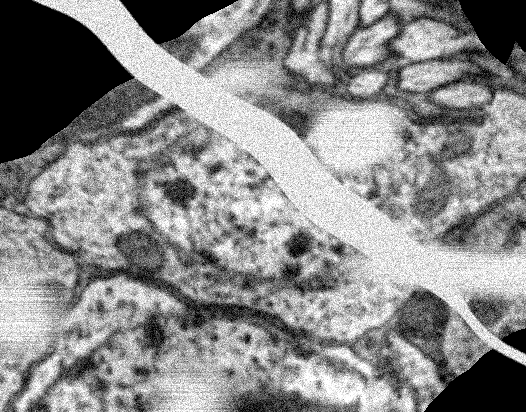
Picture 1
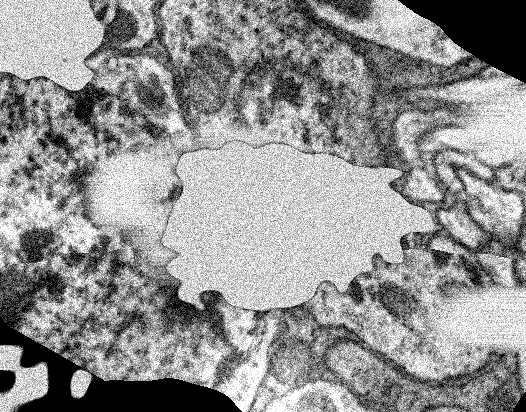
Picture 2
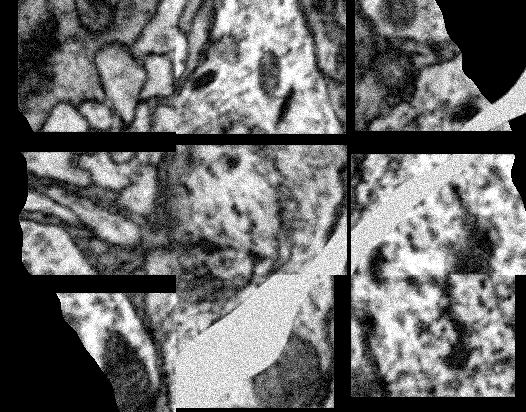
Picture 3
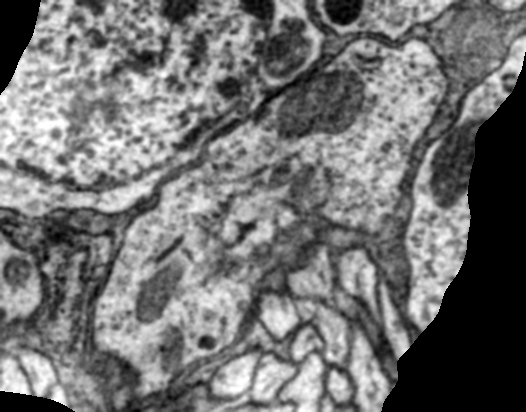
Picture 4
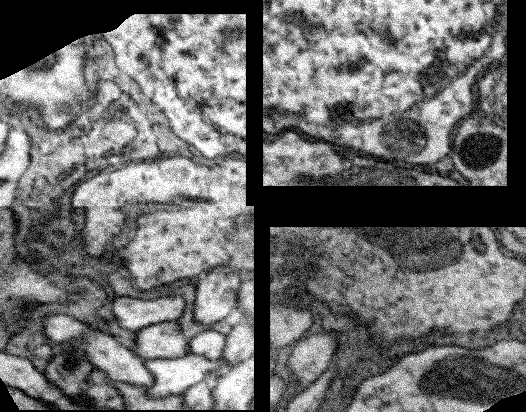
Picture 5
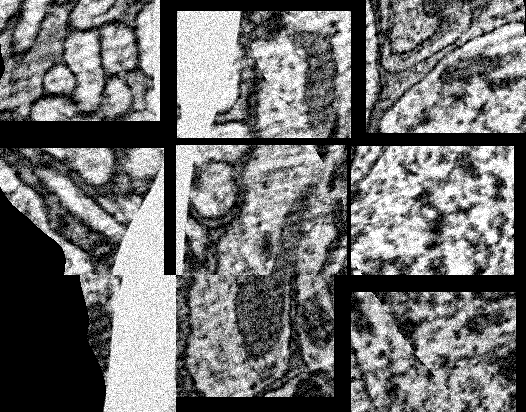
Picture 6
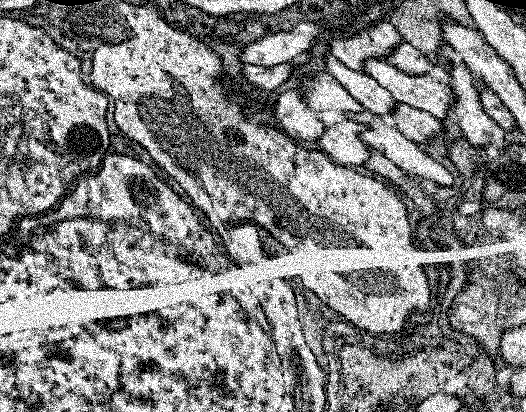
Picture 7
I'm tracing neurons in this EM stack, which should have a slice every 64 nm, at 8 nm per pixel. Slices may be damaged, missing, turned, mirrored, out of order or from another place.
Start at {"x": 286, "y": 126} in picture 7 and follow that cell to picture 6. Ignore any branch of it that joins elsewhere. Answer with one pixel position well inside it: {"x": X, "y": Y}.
{"x": 214, "y": 195}

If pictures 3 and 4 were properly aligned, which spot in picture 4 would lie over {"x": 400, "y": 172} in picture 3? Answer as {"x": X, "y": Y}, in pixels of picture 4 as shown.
{"x": 99, "y": 176}

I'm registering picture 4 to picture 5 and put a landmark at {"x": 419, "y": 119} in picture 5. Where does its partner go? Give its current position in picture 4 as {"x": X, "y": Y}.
{"x": 282, "y": 32}

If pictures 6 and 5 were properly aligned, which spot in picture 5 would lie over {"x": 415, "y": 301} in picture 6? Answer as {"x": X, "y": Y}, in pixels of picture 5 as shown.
{"x": 359, "y": 31}

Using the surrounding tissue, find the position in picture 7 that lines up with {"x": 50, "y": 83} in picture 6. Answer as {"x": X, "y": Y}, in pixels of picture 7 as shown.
{"x": 421, "y": 59}

